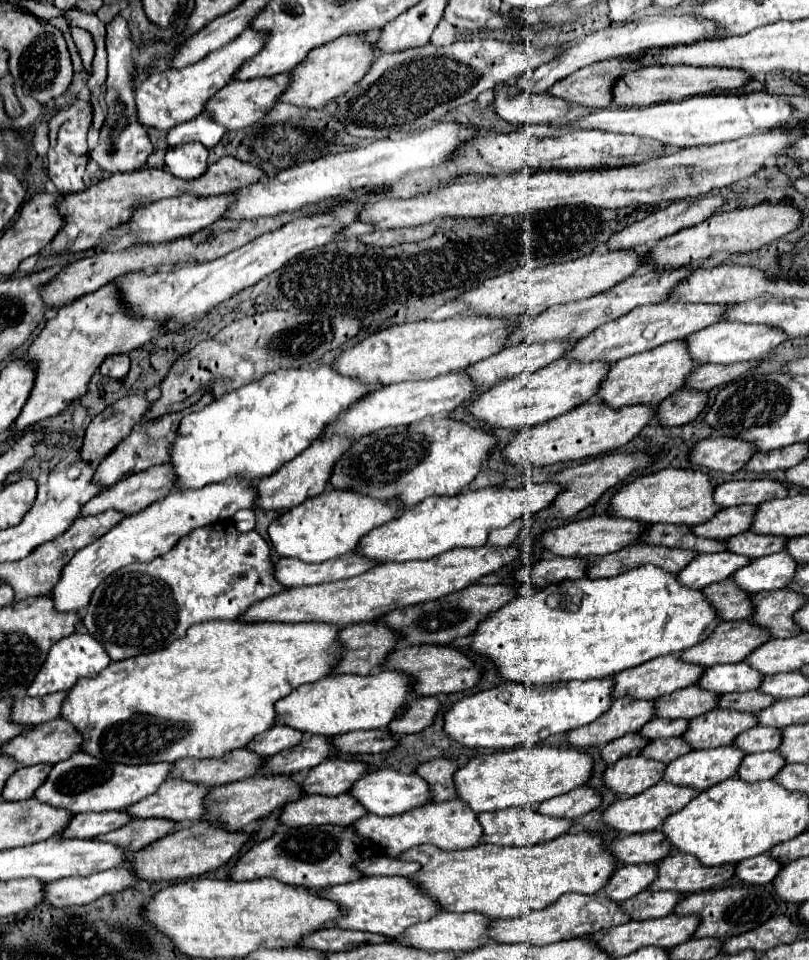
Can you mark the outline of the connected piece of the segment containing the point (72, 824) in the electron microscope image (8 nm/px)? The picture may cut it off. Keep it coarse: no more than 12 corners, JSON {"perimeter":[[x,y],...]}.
{"perimeter":[[125,811],[79,813],[63,829],[65,839],[89,839],[129,823]]}

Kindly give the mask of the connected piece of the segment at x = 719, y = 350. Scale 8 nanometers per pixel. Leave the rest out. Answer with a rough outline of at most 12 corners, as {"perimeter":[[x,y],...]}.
{"perimeter":[[715,323],[685,337],[697,363],[761,359],[787,335]]}

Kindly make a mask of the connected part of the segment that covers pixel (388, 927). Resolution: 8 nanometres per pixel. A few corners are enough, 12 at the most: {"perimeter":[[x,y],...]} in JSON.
{"perimeter":[[409,877],[315,891],[339,929],[397,937],[439,913]]}

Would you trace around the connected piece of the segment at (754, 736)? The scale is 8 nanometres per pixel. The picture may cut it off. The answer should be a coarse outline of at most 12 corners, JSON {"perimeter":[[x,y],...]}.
{"perimeter":[[753,727],[733,745],[745,753],[775,751],[781,729]]}

